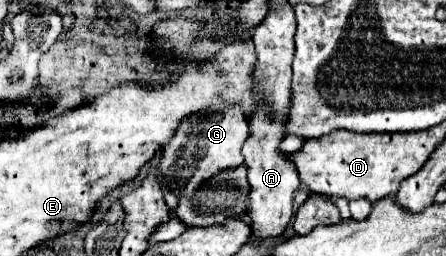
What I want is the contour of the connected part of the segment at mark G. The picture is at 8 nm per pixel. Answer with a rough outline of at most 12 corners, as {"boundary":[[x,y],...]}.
{"boundary":[[238,104],[186,116],[158,178],[180,196],[244,162]]}

